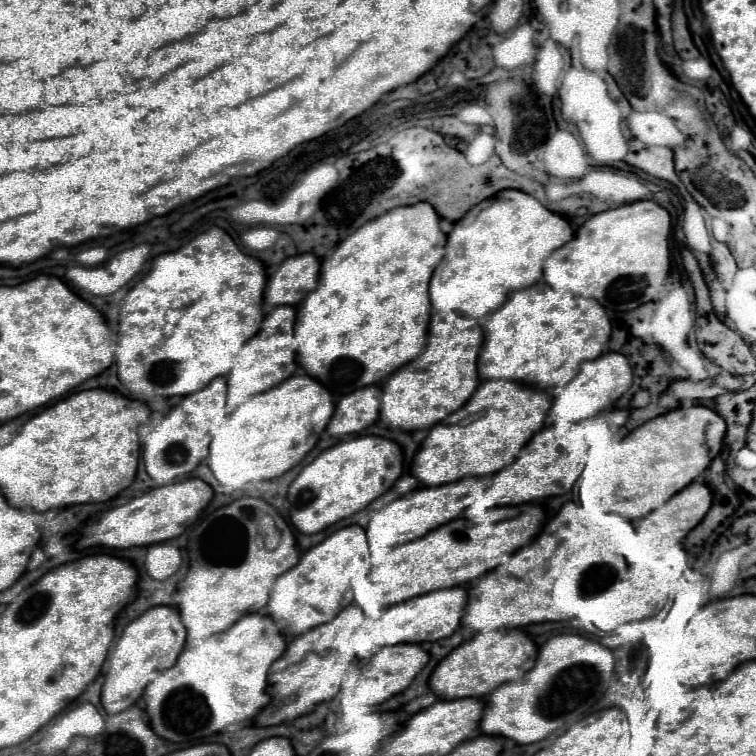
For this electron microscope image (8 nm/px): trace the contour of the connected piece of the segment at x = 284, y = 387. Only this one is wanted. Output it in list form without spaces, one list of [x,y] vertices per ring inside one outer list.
[[[224,375],[224,379],[226,379],[226,405],[224,405],[226,417],[212,421],[212,427],[208,427],[214,431],[214,435],[210,441],[210,453],[204,463],[212,469],[220,485],[230,487],[234,491],[242,489],[244,483],[276,479],[284,475],[288,469],[292,469],[296,463],[300,463],[306,457],[306,453],[316,445],[320,433],[326,429],[326,423],[330,421],[330,415],[334,413],[330,393],[308,375],[292,375],[290,379],[282,381],[276,387],[270,387],[264,393],[246,395],[246,399],[242,399],[234,407],[230,405],[230,375]]]

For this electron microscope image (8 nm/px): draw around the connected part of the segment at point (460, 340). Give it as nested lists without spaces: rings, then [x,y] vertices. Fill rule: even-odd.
[[[454,311],[434,313],[428,325],[428,337],[422,353],[392,373],[382,389],[380,421],[386,427],[404,431],[430,429],[446,415],[458,411],[474,393],[480,383],[476,371],[476,357],[482,347],[484,335],[474,317],[464,317]]]

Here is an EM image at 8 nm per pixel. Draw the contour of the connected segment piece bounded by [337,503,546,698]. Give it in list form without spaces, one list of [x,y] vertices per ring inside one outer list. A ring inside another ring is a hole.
[[[522,503],[522,505],[514,505],[514,507],[492,509],[492,511],[490,511],[490,517],[486,517],[486,521],[476,523],[476,525],[474,525],[472,521],[464,519],[464,517],[458,517],[458,519],[454,519],[454,521],[450,521],[450,523],[446,523],[446,525],[442,525],[442,527],[430,531],[430,533],[426,533],[424,537],[420,537],[420,539],[416,539],[416,541],[410,541],[410,543],[402,543],[402,545],[394,545],[394,547],[380,547],[378,551],[370,551],[370,545],[368,545],[368,553],[370,553],[368,565],[362,567],[360,571],[356,571],[354,577],[350,579],[350,591],[352,591],[352,597],[354,597],[354,601],[352,601],[350,605],[356,605],[356,607],[362,611],[362,625],[360,625],[360,629],[358,629],[358,633],[356,633],[356,641],[354,641],[354,627],[350,627],[350,629],[346,631],[346,647],[348,647],[348,651],[354,655],[354,647],[356,647],[356,643],[358,643],[360,647],[368,647],[368,659],[356,661],[356,655],[352,657],[350,667],[348,667],[348,671],[346,671],[344,677],[342,677],[343,680],[340,685],[340,692],[337,696],[340,698],[342,685],[348,683],[348,679],[352,679],[354,673],[366,675],[364,679],[358,679],[358,683],[362,685],[362,695],[370,695],[368,689],[370,689],[372,677],[368,679],[370,667],[364,667],[364,665],[380,651],[380,649],[372,647],[372,637],[370,637],[370,635],[372,635],[372,629],[374,629],[376,621],[378,621],[390,607],[394,607],[394,605],[398,605],[398,603],[404,603],[404,601],[408,601],[408,599],[412,599],[412,597],[426,595],[426,593],[430,593],[430,591],[448,589],[448,587],[460,587],[460,585],[466,585],[466,583],[470,583],[470,581],[474,581],[474,579],[486,575],[488,571],[492,571],[492,569],[498,565],[500,555],[514,553],[516,549],[528,545],[528,543],[540,533],[540,529],[542,529],[542,525],[544,525],[544,519],[546,519],[546,513],[544,513],[544,509],[542,509],[540,505],[536,505],[536,503]]]

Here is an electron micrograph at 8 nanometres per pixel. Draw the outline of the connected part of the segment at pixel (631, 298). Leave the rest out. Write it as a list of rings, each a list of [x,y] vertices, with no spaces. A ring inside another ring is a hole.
[[[636,201],[588,217],[574,239],[544,261],[544,281],[560,291],[590,297],[614,313],[632,311],[654,299],[670,271],[670,215],[654,201]]]

